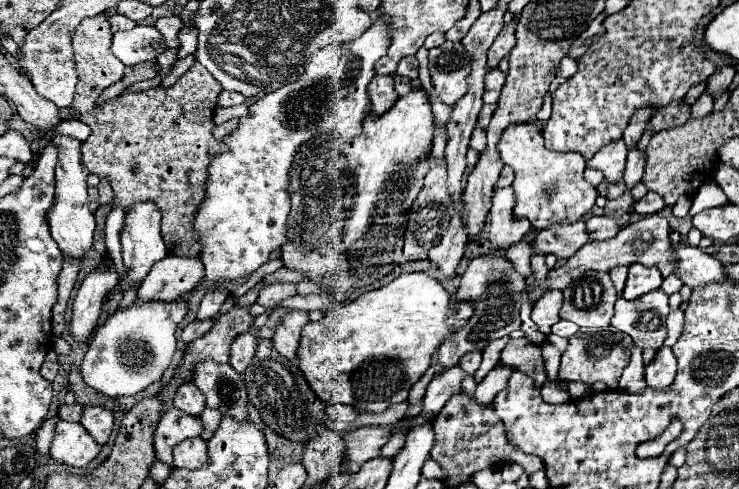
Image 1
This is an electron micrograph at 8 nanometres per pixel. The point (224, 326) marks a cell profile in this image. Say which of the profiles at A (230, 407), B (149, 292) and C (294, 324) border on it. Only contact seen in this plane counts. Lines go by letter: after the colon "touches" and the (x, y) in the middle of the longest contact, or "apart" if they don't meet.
A: touches (206, 359)
B: apart
C: apart

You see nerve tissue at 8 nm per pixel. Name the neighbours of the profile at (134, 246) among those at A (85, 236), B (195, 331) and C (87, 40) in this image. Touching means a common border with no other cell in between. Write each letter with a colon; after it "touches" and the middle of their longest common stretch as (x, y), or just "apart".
A: apart
B: apart
C: touches (160, 222)

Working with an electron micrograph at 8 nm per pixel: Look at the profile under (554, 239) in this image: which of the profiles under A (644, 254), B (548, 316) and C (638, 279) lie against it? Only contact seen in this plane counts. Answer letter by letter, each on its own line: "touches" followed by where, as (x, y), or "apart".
A: touches (578, 250)
B: apart
C: apart

